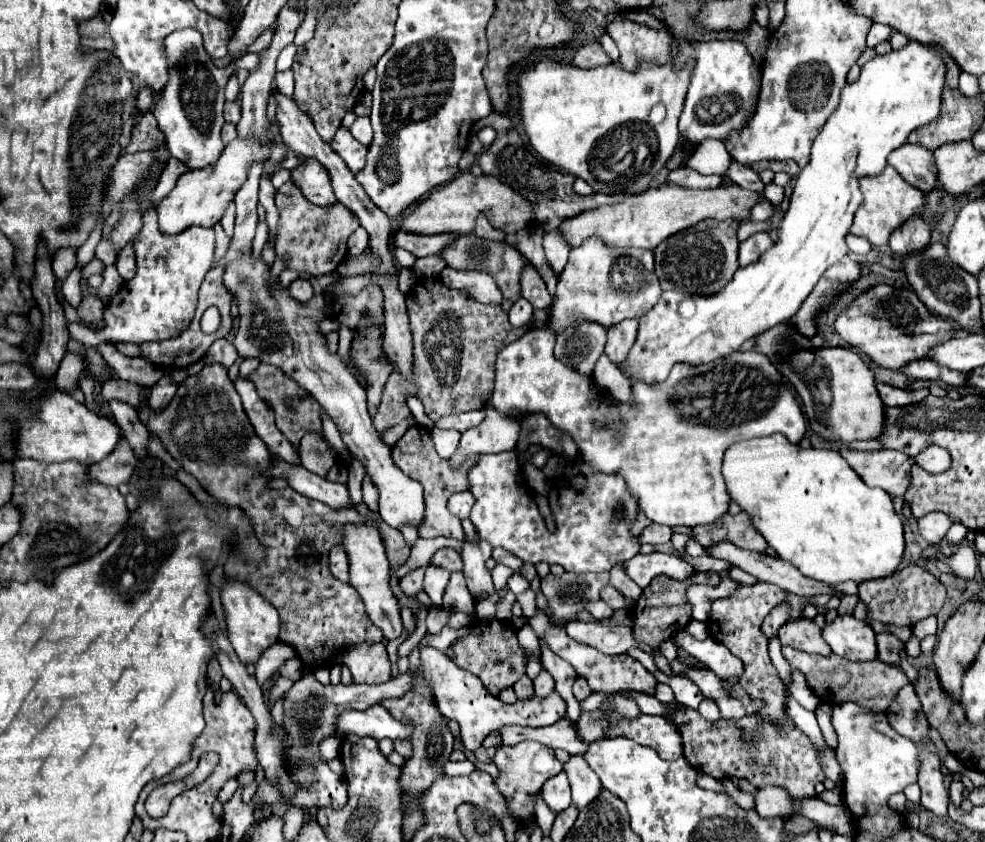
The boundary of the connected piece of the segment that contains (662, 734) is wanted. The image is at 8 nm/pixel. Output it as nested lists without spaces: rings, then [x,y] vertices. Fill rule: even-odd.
[[[639,716],[635,722],[611,724],[607,736],[627,736],[641,746],[653,748],[663,760],[673,762],[683,756],[683,744],[675,724],[663,716]]]

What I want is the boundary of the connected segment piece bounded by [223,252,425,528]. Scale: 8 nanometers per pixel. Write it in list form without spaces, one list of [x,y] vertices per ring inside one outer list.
[[[251,252],[225,270],[225,286],[227,290],[239,298],[239,314],[241,326],[233,340],[239,356],[243,358],[259,358],[261,362],[273,364],[281,368],[285,374],[295,378],[333,418],[339,428],[339,434],[349,448],[351,456],[359,460],[371,478],[371,482],[379,490],[379,514],[387,524],[399,528],[403,524],[417,526],[423,520],[425,500],[423,486],[411,480],[407,474],[391,458],[391,448],[379,438],[375,432],[373,420],[367,412],[367,394],[355,380],[355,376],[347,370],[345,362],[339,354],[327,352],[325,336],[317,328],[317,320],[325,318],[327,298],[323,294],[313,296],[307,304],[297,302],[289,296],[287,290],[279,290],[277,296],[271,296],[265,288],[271,288],[269,268],[261,258],[253,258]]]

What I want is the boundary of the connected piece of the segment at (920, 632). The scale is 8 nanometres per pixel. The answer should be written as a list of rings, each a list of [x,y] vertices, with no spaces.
[[[929,616],[927,620],[921,620],[917,624],[917,628],[913,626],[913,634],[917,634],[917,638],[925,638],[929,634],[935,634],[937,632],[937,618],[935,616]]]

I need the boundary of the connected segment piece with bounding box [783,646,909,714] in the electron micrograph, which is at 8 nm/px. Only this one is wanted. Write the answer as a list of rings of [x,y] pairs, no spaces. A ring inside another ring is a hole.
[[[783,646],[783,656],[789,658],[789,664],[799,668],[805,678],[809,688],[815,692],[815,696],[823,702],[829,704],[841,704],[841,702],[855,702],[861,706],[871,708],[873,712],[887,712],[889,702],[893,696],[899,692],[901,686],[909,684],[905,672],[901,668],[889,668],[889,664],[883,664],[879,660],[869,660],[869,662],[851,662],[841,656],[811,656],[807,652],[793,650],[791,646]]]

